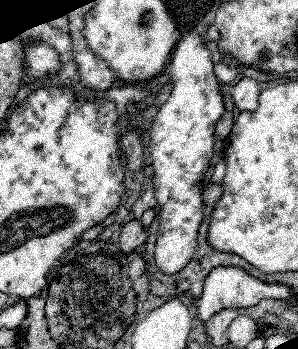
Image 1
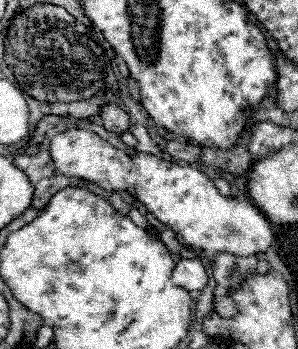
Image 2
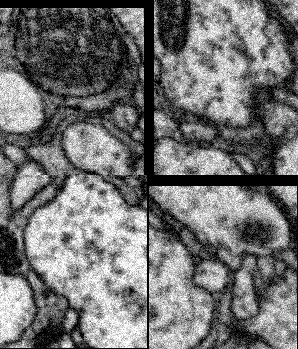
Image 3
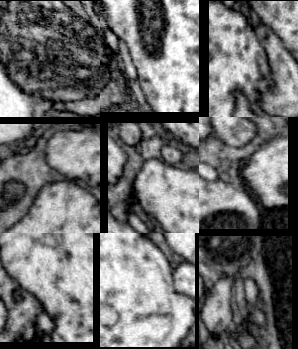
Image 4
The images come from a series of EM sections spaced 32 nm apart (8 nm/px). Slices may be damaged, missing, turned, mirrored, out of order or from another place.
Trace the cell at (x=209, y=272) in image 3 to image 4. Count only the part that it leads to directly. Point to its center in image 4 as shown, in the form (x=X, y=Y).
(x=189, y=280)

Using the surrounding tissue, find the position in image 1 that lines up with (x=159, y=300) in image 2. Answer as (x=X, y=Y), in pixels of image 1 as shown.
(x=276, y=115)

